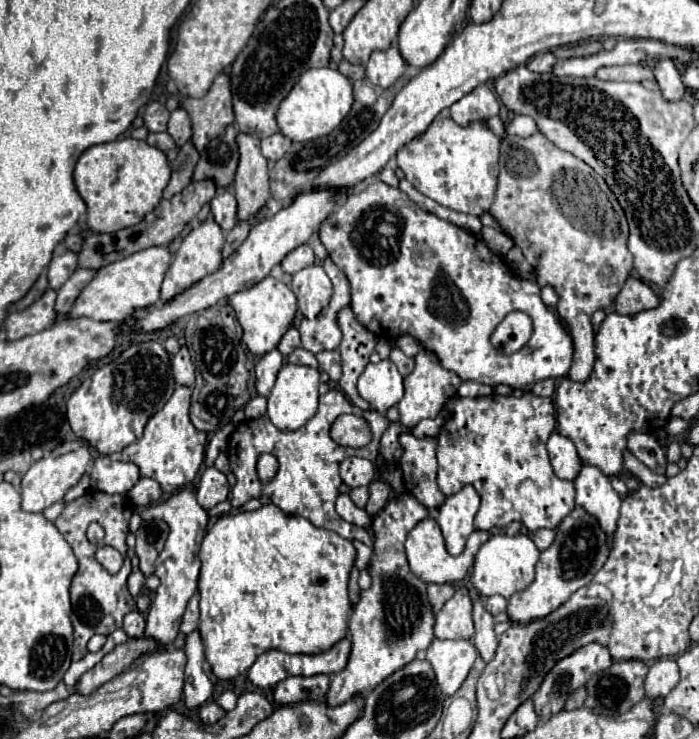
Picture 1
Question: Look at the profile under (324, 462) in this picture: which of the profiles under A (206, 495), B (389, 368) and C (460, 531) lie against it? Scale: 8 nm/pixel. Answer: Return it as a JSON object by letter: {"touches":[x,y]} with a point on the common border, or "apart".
{"A":{"touches":[229,493]},"B":{"touches":[377,411]},"C":"apart"}

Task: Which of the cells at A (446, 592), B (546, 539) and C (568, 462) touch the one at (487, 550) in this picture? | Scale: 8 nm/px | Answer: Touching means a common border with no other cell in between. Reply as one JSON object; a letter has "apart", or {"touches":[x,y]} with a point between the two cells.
{"A":"apart","B":{"touches":[535,545]},"C":"apart"}

